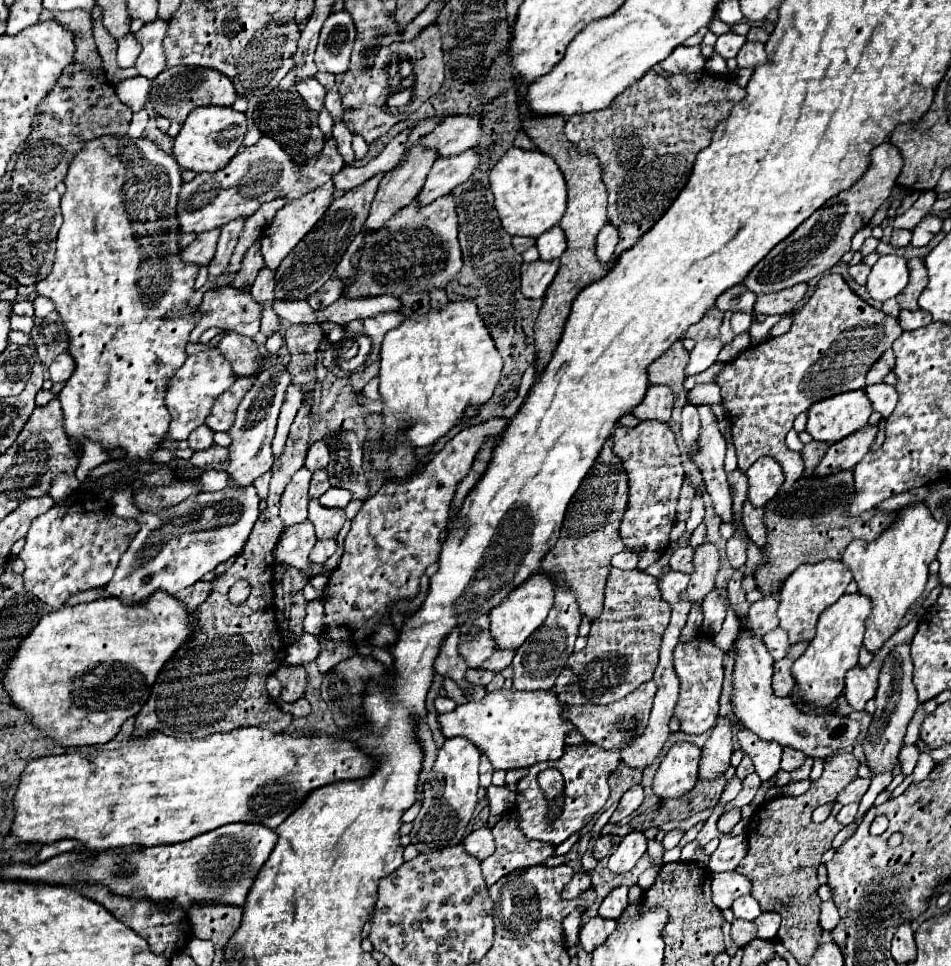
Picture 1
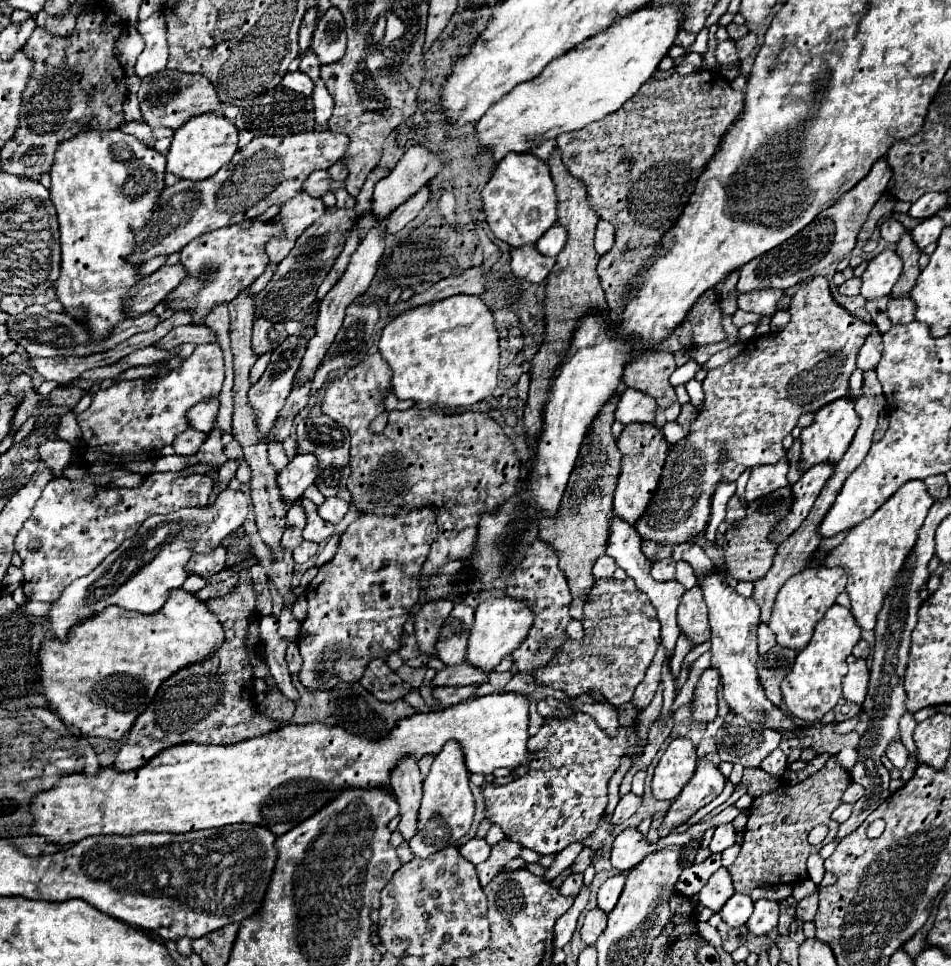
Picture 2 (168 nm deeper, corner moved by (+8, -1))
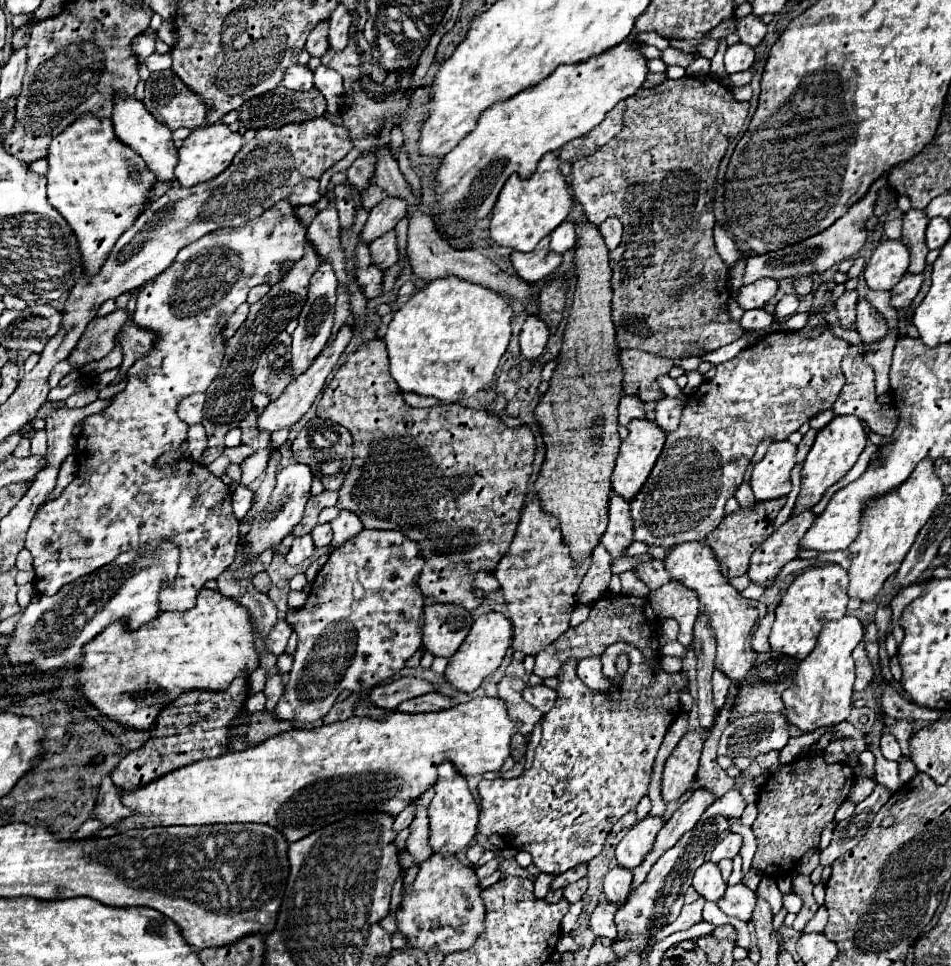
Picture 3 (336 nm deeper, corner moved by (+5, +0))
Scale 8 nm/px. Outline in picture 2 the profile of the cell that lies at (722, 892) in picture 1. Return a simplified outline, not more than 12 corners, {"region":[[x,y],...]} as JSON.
{"region":[[718,869],[698,893],[704,907],[720,911],[734,885],[730,871]]}

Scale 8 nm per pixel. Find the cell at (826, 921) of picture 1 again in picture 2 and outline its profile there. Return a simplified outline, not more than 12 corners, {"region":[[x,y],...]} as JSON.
{"region":[[818,895],[798,903],[798,919],[814,921],[818,913]]}

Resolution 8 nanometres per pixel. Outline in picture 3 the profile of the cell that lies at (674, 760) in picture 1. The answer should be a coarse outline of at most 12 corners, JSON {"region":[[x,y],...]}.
{"region":[[689,732],[667,758],[665,802],[679,800],[697,774],[701,734]]}

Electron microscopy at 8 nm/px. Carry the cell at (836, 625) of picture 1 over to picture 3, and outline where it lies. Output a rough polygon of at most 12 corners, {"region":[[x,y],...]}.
{"region":[[859,618],[825,624],[783,692],[805,734],[849,718]]}

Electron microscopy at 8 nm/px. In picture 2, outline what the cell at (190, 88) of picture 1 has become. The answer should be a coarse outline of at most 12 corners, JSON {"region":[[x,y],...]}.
{"region":[[162,69],[142,79],[150,127],[182,127],[224,103],[196,73]]}

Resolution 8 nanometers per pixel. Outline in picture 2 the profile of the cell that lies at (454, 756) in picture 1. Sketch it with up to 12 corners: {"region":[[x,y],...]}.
{"region":[[458,741],[436,755],[424,783],[418,831],[428,857],[464,837],[474,797]]}

